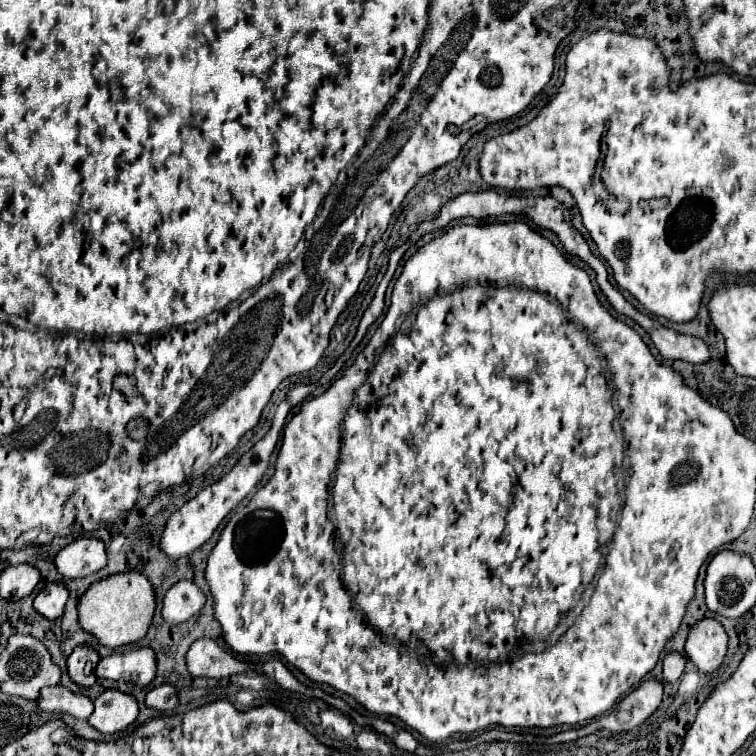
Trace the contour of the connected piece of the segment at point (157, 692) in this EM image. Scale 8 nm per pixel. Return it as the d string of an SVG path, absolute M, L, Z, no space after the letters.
M172 684L154 686L146 694L146 706L156 710L172 710L178 704L178 688Z

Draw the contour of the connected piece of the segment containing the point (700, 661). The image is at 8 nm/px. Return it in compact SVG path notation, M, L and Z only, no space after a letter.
M702 618L690 628L686 640L686 656L700 672L712 674L722 664L726 644L728 636L724 626L716 618Z

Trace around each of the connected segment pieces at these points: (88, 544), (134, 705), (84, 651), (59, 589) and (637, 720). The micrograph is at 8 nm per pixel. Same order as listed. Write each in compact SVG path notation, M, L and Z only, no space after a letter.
M80 536L56 556L56 568L64 580L84 578L98 572L108 562L106 544L94 536Z
M104 690L94 700L94 712L90 724L102 734L114 734L124 730L138 718L138 700L132 694L120 690Z
M76 646L72 654L68 656L68 672L72 680L80 686L92 686L96 684L94 668L100 662L100 654L92 646Z
M50 582L46 588L36 596L34 608L46 616L48 620L60 618L64 614L64 606L68 600L68 588L64 582Z
M658 678L644 680L636 690L626 694L616 706L616 710L612 710L608 716L596 718L594 722L582 728L572 728L572 740L580 736L588 736L600 728L608 728L612 732L626 732L640 726L650 714L656 712L656 708L662 702L662 694L664 694L664 686Z

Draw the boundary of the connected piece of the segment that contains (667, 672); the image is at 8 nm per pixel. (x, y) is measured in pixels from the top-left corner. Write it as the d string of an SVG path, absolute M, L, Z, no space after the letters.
M668 652L664 658L664 682L676 682L680 678L680 674L684 672L684 664L686 664L686 656L680 652Z

